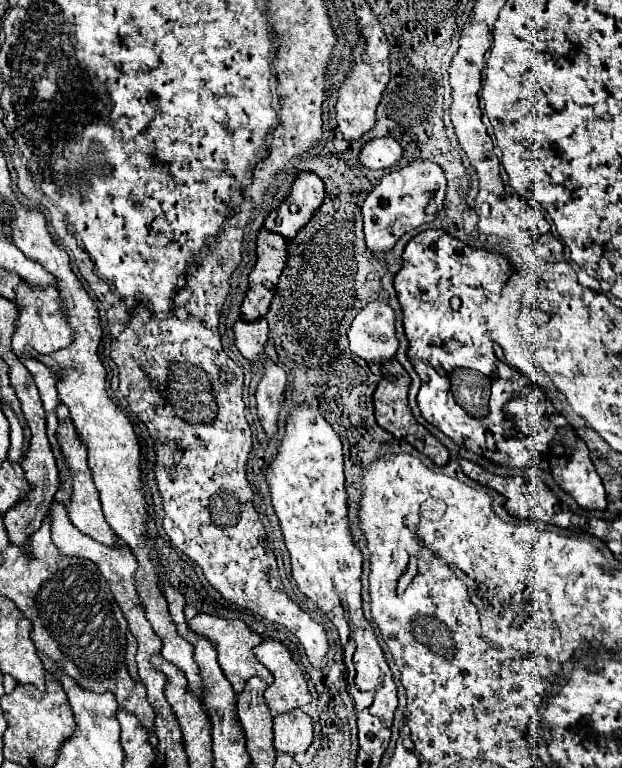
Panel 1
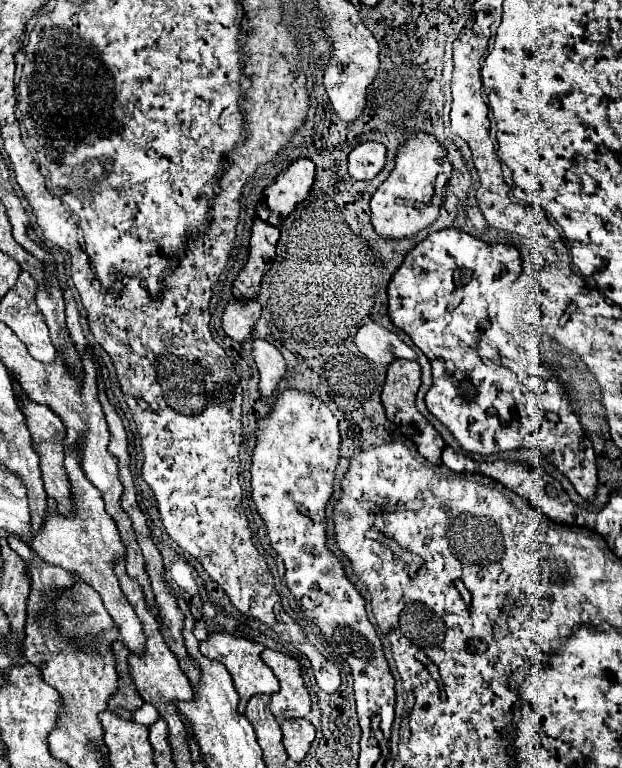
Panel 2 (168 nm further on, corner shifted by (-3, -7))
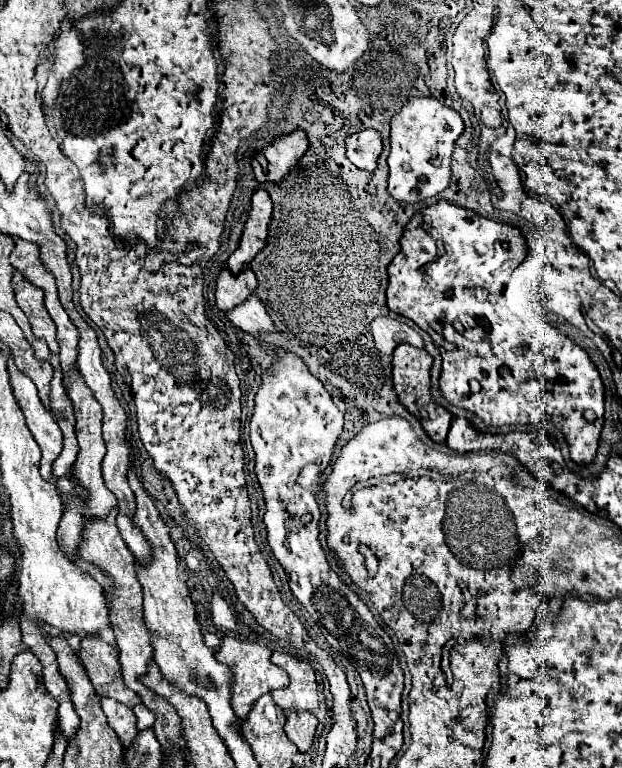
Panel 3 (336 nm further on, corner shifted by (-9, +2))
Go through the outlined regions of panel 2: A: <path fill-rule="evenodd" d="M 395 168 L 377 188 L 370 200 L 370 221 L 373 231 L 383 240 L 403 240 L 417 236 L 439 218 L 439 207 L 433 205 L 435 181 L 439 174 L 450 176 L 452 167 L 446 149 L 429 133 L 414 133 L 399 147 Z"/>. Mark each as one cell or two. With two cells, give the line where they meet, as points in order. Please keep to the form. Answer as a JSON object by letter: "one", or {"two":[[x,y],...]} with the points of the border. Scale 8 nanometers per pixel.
{"A":"one"}

